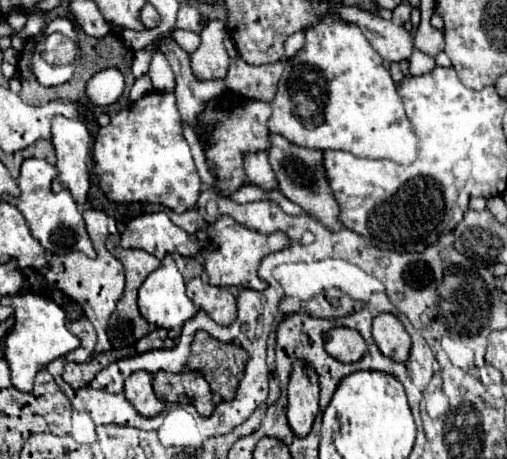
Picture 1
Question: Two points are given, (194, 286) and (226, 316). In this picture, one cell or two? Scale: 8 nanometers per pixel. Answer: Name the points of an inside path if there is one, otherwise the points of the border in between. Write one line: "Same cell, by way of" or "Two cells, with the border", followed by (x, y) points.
Same cell, by way of (210, 301), (228, 305)

